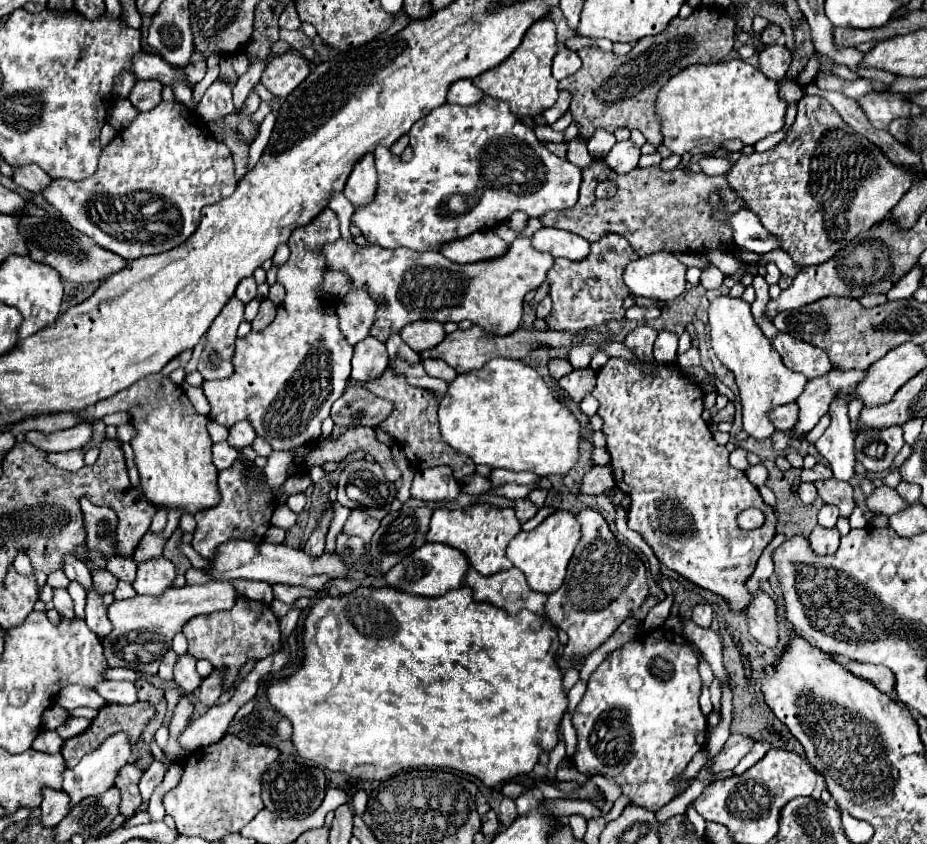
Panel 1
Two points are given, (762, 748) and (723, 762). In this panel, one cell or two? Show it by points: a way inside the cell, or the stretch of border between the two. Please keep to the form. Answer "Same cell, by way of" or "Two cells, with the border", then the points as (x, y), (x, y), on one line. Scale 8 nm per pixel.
Two cells, with the border (733, 770), (741, 761), (741, 759), (743, 759), (743, 757), (745, 757), (750, 752), (750, 750), (757, 741)

